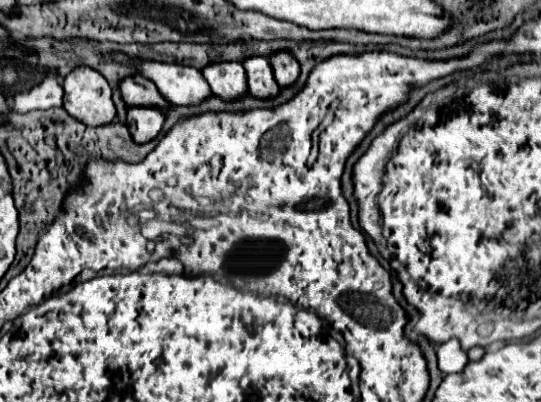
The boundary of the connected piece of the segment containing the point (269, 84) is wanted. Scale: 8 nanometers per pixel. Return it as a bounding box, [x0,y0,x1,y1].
[242,56,280,98]

